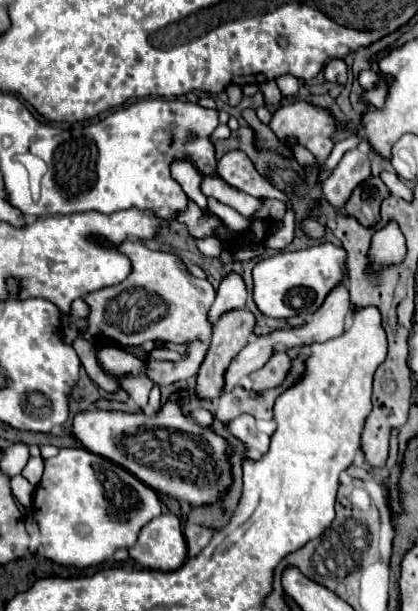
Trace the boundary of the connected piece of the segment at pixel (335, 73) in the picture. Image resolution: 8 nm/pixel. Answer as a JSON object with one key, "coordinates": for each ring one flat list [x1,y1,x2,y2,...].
{"coordinates":[[340,57,332,59,332,61,326,65,324,75,326,75,328,81,338,81,338,83,344,85,344,83,346,83,346,77,348,77,348,67,346,67,344,59,340,59]]}

